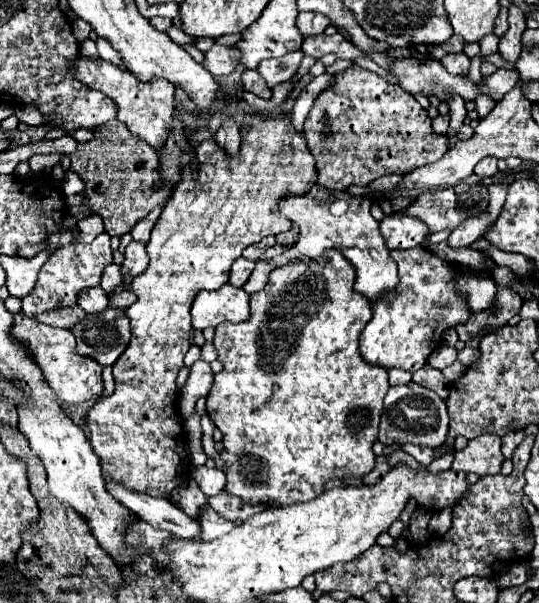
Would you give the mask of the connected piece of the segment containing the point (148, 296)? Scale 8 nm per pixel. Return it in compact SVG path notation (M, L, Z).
M247 116L245 118L245 126L243 126L243 144L241 144L241 154L239 158L229 158L223 150L219 150L219 146L215 144L215 140L205 140L201 142L197 148L195 148L195 158L199 162L197 166L197 178L193 178L193 172L189 168L187 162L183 162L183 178L177 182L173 194L171 194L171 200L167 202L167 206L163 208L161 212L161 218L157 220L153 232L151 232L151 238L147 242L147 254L149 254L149 266L143 274L135 276L129 290L137 296L137 302L131 304L127 310L125 310L125 316L131 320L131 342L127 344L125 352L117 358L115 366L113 366L113 378L115 378L115 390L113 394L109 396L101 396L97 398L95 406L89 410L89 416L87 416L87 426L89 426L89 442L93 446L93 452L101 458L101 464L103 464L103 474L109 476L111 480L127 486L127 490L135 490L135 492L143 492L143 494L149 494L149 496L159 496L159 498L167 498L171 500L171 490L175 490L175 486L181 486L183 482L189 482L189 468L191 468L191 460L185 452L185 440L183 440L183 420L181 420L181 414L177 410L177 384L175 384L175 378L183 366L183 358L189 350L189 332L191 332L191 304L197 296L199 290L203 288L221 288L223 284L229 282L229 270L231 270L231 264L241 256L241 252L259 242L261 238L269 236L269 234L279 234L279 232L287 232L291 228L291 220L289 218L283 218L283 214L279 214L279 202L287 196L297 196L297 194L305 194L307 190L311 190L311 186L317 184L317 170L315 170L315 158L313 154L309 152L307 148L307 142L305 142L305 136L303 134L297 134L295 128L291 126L289 118L261 118L261 116Z

